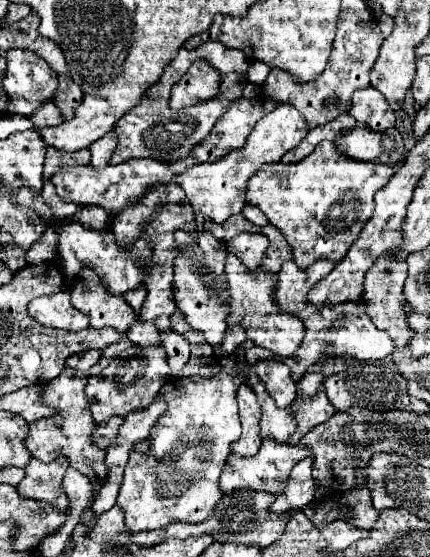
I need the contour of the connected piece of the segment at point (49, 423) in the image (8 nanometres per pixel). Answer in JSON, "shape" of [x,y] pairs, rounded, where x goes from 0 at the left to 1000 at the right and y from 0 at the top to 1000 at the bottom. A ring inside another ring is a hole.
{"shape":[[[149,661],[144,671],[130,682],[116,682],[102,693],[102,711],[98,711],[102,725],[130,732],[135,747],[98,750],[98,754],[70,761],[70,776],[65,776],[65,786],[60,786],[60,804],[70,808],[74,822],[102,826],[105,831],[121,829],[140,819],[151,819],[163,826],[167,840],[177,840],[181,847],[200,851],[214,862],[219,880],[228,887],[233,876],[247,869],[251,840],[242,837],[247,808],[219,801],[214,790],[209,790],[209,776],[219,772],[223,758],[209,747],[205,718],[200,718],[200,707],[195,707],[200,682],[205,679],[191,668],[167,664],[167,661]]]}

